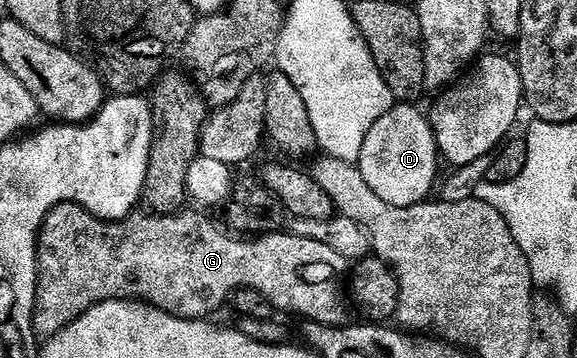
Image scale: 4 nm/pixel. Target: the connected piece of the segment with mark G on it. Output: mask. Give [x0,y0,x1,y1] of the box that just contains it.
[34,203,351,341]

